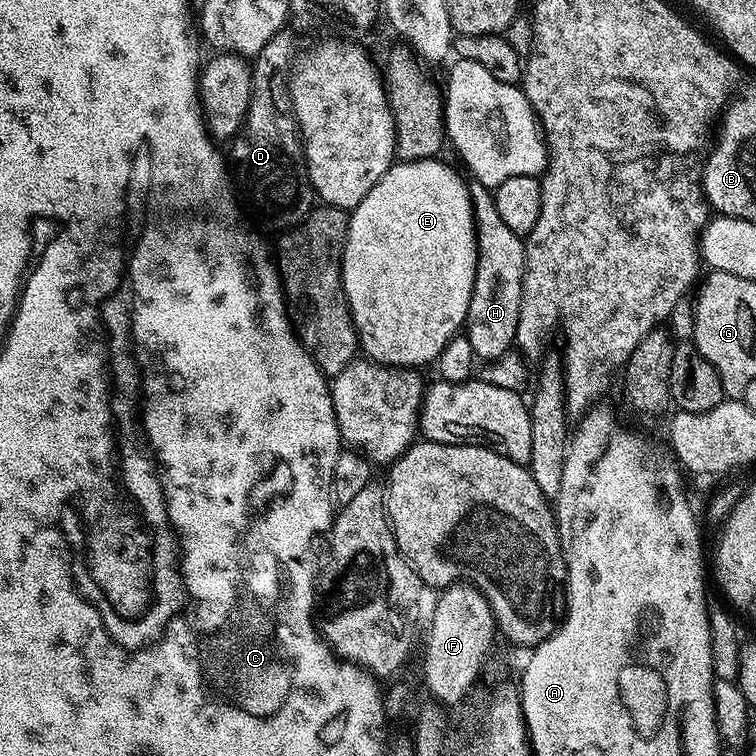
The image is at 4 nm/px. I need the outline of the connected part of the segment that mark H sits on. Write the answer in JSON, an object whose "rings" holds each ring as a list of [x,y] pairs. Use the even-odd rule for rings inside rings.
{"rings":[[[469,183],[472,213],[476,223],[476,273],[468,307],[466,335],[474,346],[477,361],[496,362],[513,351],[518,330],[518,314],[524,293],[524,240],[509,230],[498,214],[493,189]]]}

